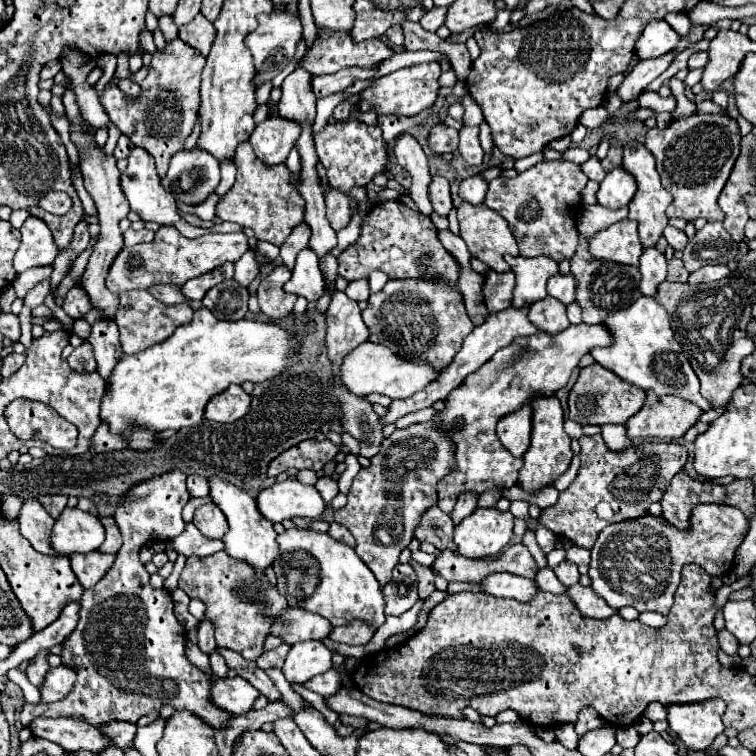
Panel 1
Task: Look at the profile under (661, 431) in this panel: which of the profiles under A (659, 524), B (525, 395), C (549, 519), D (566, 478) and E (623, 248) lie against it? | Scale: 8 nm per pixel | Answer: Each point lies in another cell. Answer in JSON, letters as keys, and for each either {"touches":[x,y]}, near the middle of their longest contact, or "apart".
{"A":"apart","B":"apart","C":{"touches":[653,440]},"D":"apart","E":"apart"}

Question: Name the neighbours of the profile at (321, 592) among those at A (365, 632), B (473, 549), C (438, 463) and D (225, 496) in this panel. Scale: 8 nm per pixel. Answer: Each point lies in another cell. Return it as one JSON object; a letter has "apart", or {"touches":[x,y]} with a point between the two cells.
{"A":{"touches":[355,619]},"B":"apart","C":{"touches":[368,567]},"D":{"touches":[279,549]}}

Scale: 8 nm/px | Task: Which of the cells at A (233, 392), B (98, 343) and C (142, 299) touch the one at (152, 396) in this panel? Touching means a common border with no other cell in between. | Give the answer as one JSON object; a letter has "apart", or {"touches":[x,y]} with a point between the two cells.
{"A":{"touches":[216,394]},"B":{"touches":[114,366]},"C":{"touches":[162,340]}}

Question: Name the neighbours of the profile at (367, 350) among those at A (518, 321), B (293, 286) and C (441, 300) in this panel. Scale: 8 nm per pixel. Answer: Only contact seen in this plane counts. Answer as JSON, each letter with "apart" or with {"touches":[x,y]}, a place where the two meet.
{"A":{"touches":[418,390]},"B":"apart","C":{"touches":[401,357]}}

